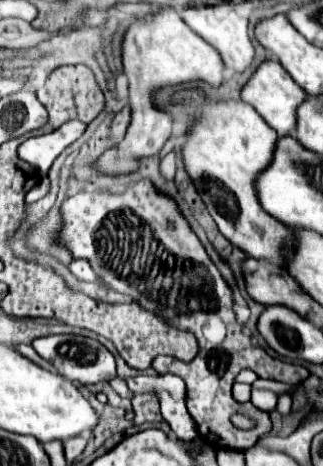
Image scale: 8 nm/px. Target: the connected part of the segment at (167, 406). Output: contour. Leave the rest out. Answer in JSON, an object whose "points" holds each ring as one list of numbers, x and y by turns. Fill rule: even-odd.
{"points":[[157,375,157,377,129,377,127,387,134,394,153,391,159,397,161,413,169,421,171,431,183,439,193,441,197,437,195,423,185,407,185,387,183,381,175,375]]}

